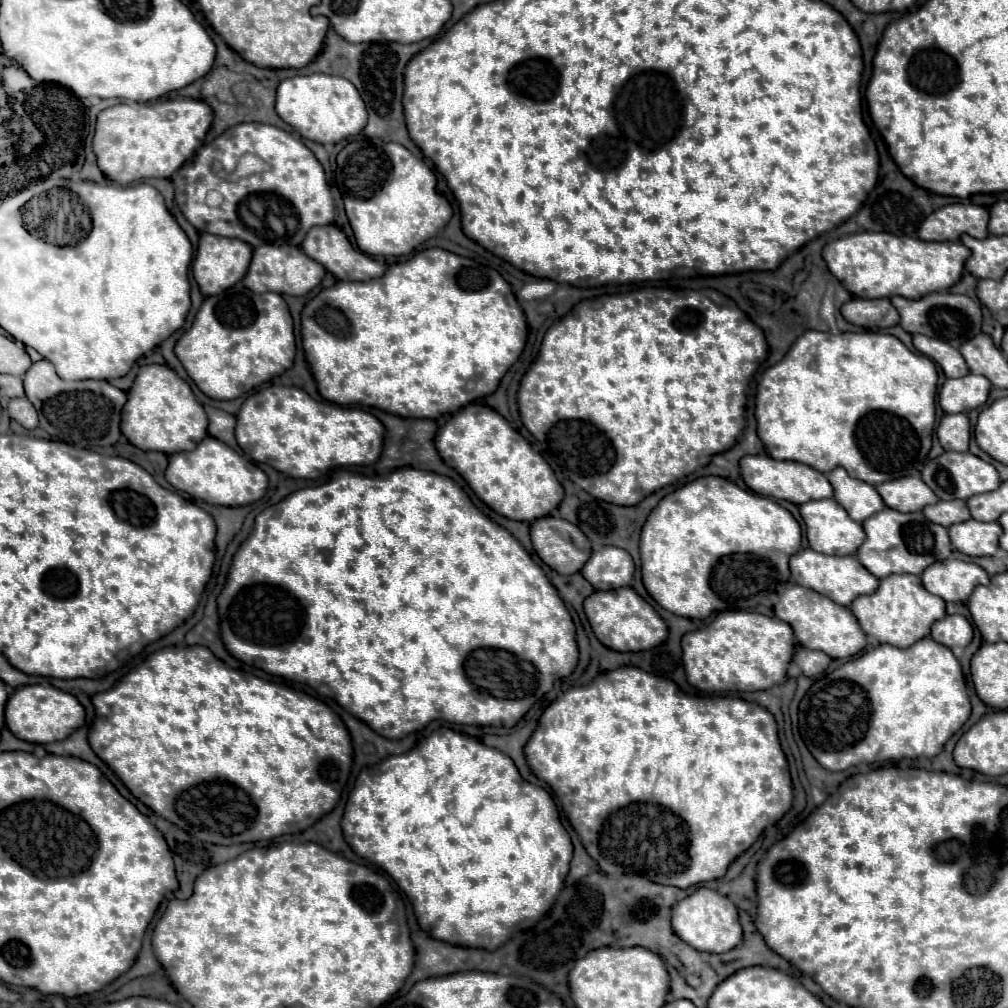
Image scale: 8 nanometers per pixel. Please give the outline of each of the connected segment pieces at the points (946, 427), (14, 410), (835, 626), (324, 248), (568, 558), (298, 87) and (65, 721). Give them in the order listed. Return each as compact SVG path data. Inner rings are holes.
M945 414L943 424L939 422L937 438L945 450L967 452L969 438L971 438L969 418L965 414Z
M13 398L13 400L9 400L7 412L23 428L27 428L27 430L37 428L37 412L35 412L35 406L27 398Z
M793 584L779 596L779 602L775 604L775 616L791 624L801 646L820 650L831 658L851 658L865 648L865 634L847 606L839 606L815 590L803 588L799 584Z
M333 224L311 228L311 232L307 232L301 248L303 248L303 252L307 252L307 256L311 256L313 260L319 260L319 264L323 264L325 270L329 270L339 280L371 280L371 278L383 276L383 272L385 272L383 262L353 248L353 244L347 240L347 236Z
M539 518L531 524L529 534L537 556L559 574L569 576L579 572L591 556L587 536L563 518Z
M309 74L293 76L277 86L275 110L283 122L293 126L293 130L313 142L341 142L349 136L357 136L367 124L367 110L357 92L357 88L341 78L329 74Z
M31 684L17 688L5 704L5 724L17 736L19 740L27 740L33 744L49 744L67 738L73 730L83 726L85 722L85 710L79 704L79 700L63 690L57 690L53 686L41 686Z

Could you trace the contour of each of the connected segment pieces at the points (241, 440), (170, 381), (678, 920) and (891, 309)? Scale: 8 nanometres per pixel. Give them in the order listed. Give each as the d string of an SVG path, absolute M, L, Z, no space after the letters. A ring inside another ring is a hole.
M267 386L267 388L263 388L263 390L251 394L251 396L243 402L243 406L241 406L239 414L237 414L235 436L237 436L237 444L241 446L241 450L243 450L251 460L255 460L255 462L259 462L259 464L269 464L271 468L275 468L275 470L279 470L279 472L283 472L283 474L287 474L287 476L291 476L291 478L309 478L309 480L313 480L313 478L315 478L315 470L321 470L321 472L323 472L323 470L329 470L329 468L335 468L335 466L373 464L373 462L379 458L381 448L383 448L383 430L385 430L383 424L381 424L373 414L369 414L369 412L365 412L365 410L345 408L345 406L337 406L337 404L331 404L331 402L317 402L317 400L313 400L305 390L295 388L295 386Z
M141 366L133 386L127 392L127 404L121 416L121 434L141 450L157 450L175 454L191 450L207 436L207 414L195 400L189 384L181 380L169 366Z
M697 888L691 896L673 904L671 928L685 944L689 944L691 948L699 952L715 952L715 954L729 952L743 938L743 930L739 924L739 914L737 914L735 904L727 896L719 894L717 890L709 890L709 888Z
M853 298L841 306L841 314L847 322L863 328L889 328L899 324L899 312L889 298Z

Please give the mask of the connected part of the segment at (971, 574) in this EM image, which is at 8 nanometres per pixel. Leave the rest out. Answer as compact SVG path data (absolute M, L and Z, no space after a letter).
M939 560L925 568L921 580L931 594L945 602L963 602L975 586L989 584L989 576L981 566L963 560Z

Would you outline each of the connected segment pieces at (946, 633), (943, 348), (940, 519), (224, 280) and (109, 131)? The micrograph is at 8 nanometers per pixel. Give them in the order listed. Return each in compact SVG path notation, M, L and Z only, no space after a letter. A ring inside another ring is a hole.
M953 614L953 616L945 616L943 620L937 620L931 626L931 638L947 648L953 646L965 648L973 638L973 628L967 622L967 618Z
M913 336L913 346L929 356L931 360L935 360L947 378L959 378L959 376L967 376L969 368L963 360L963 356L959 354L957 348L953 348L951 344L943 342L943 340L935 340L929 336Z
M939 500L937 504L931 504L931 506L923 508L923 514L925 514L931 522L941 524L941 526L945 526L945 528L949 528L949 526L953 526L953 524L957 524L957 522L965 522L965 520L971 518L965 500L951 500L951 502Z
M201 234L197 256L193 260L193 278L199 284L199 290L207 296L213 296L231 288L235 282L239 282L245 276L247 264L251 262L251 254L253 254L251 246L243 240L223 238L215 234Z
M160 98L142 104L117 104L97 116L93 152L97 166L113 182L127 186L143 178L169 178L203 144L213 112L203 100Z

